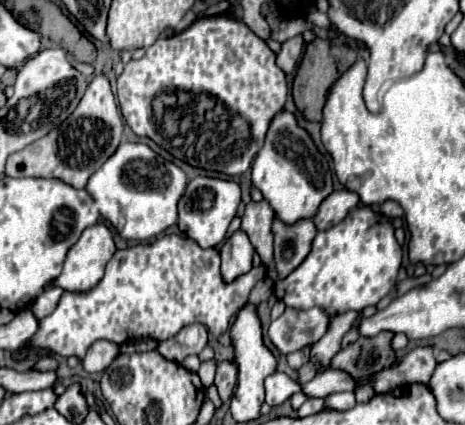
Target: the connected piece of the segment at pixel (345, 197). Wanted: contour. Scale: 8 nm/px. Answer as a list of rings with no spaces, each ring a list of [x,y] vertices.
[[[342,189],[342,191],[332,191],[318,207],[318,213],[312,217],[316,229],[330,229],[334,227],[338,221],[342,221],[342,217],[346,217],[346,213],[350,209],[354,209],[360,203],[360,197],[354,191]]]

